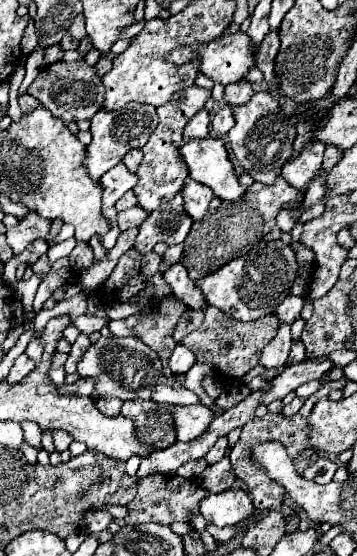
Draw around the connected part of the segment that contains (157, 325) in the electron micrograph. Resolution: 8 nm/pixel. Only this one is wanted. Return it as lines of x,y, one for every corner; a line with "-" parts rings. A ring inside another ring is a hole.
160,302
150,308
144,308
138,314
132,314
122,320
110,320
108,328
114,336
138,336
144,344
148,344
162,360
164,374
170,376
168,358
174,350
172,332
178,324
180,316
186,312
184,304
176,302

